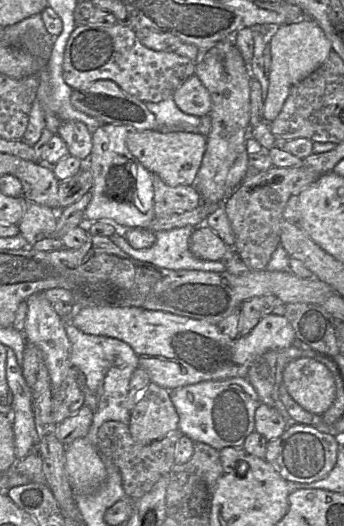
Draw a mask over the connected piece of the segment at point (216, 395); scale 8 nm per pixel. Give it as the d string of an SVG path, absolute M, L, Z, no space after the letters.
M246 378L202 381L169 392L179 416L178 430L182 435L188 436L194 443L202 442L218 451L226 447L242 448L246 437L255 429L255 411L261 402L255 389Z

